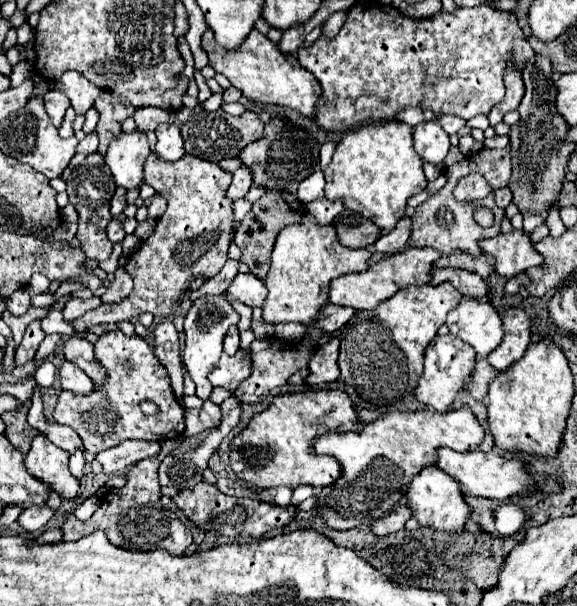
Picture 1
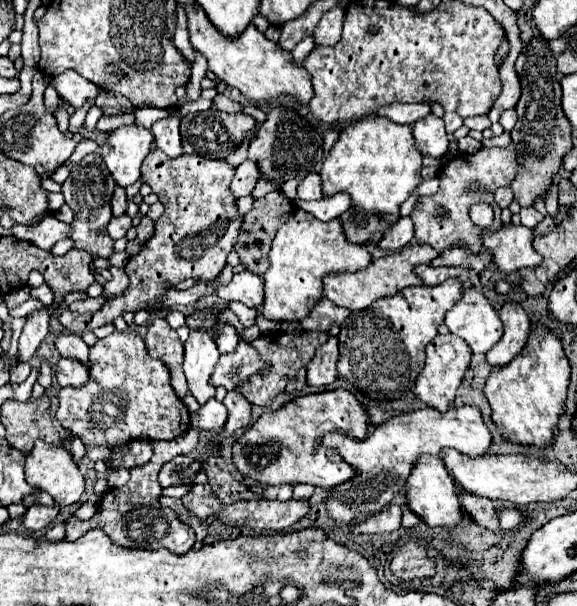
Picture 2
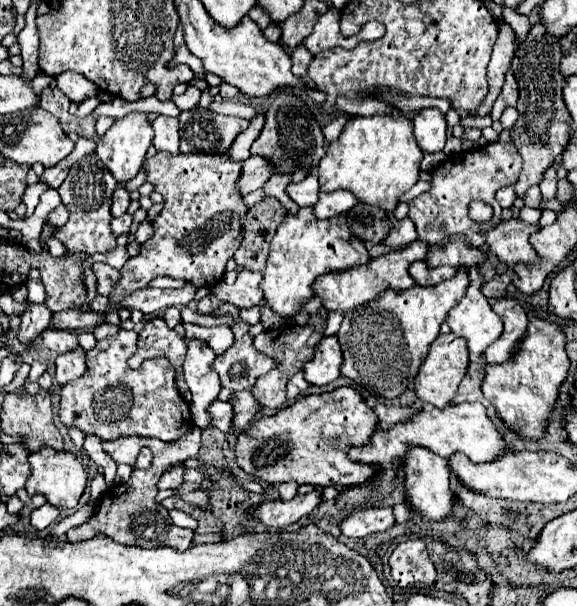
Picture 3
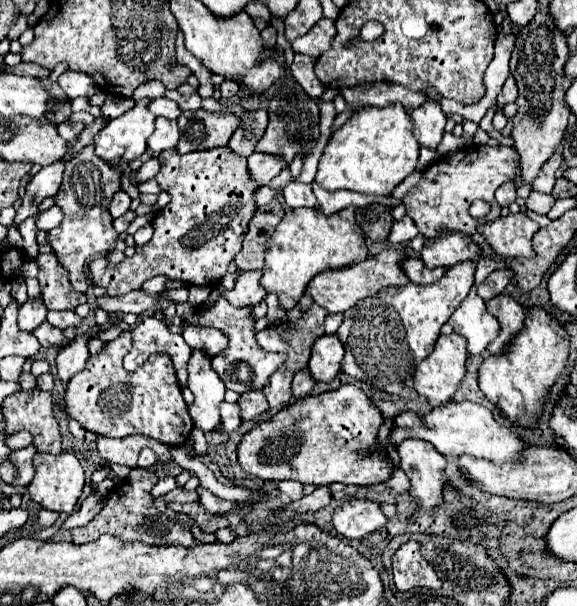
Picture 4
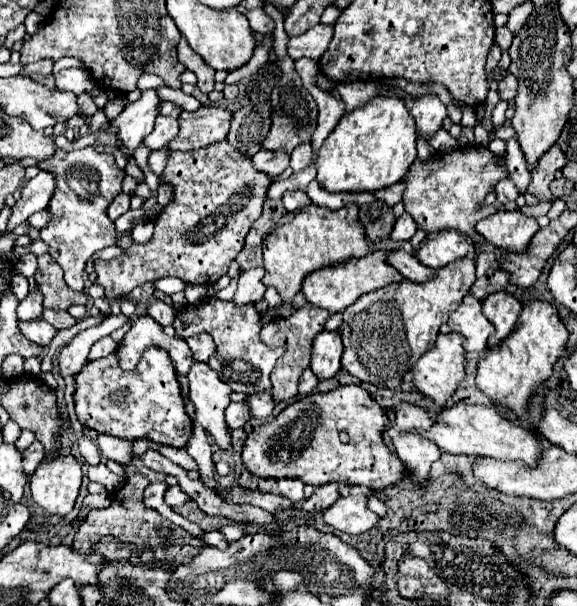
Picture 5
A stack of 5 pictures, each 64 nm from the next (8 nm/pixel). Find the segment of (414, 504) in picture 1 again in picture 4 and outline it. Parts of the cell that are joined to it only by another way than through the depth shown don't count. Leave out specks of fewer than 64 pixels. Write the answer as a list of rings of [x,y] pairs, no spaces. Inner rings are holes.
[[[404,440],[398,454],[400,466],[412,482],[410,496],[416,500],[420,510],[432,514],[444,502],[446,458],[422,440]]]

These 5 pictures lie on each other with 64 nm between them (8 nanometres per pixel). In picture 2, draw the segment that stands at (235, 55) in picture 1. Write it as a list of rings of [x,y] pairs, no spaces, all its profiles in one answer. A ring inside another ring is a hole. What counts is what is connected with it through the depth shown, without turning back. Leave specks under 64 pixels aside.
[[[188,8],[188,28],[190,28],[190,42],[192,48],[202,52],[208,60],[208,70],[218,76],[218,80],[226,82],[228,86],[238,88],[248,100],[260,102],[260,100],[272,100],[280,96],[288,96],[298,100],[300,104],[308,106],[308,102],[314,96],[312,76],[306,72],[306,68],[298,66],[288,52],[284,52],[276,42],[268,40],[262,32],[250,24],[246,32],[236,40],[224,40],[220,32],[212,26],[212,22],[206,18],[206,14],[200,8]]]

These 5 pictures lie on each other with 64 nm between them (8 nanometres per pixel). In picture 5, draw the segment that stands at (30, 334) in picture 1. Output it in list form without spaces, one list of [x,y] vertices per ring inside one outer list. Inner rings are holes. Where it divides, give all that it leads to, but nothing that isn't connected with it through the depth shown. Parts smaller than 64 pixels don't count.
[[[40,290],[28,292],[28,296],[18,306],[18,320],[20,322],[32,322],[42,318],[42,294]]]

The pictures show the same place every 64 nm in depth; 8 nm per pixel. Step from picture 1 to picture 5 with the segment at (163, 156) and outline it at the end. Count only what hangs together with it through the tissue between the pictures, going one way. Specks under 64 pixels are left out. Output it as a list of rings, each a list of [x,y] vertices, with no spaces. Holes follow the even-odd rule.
[[[158,116],[154,132],[146,136],[144,144],[154,152],[154,150],[168,150],[168,144],[178,136],[178,120]]]

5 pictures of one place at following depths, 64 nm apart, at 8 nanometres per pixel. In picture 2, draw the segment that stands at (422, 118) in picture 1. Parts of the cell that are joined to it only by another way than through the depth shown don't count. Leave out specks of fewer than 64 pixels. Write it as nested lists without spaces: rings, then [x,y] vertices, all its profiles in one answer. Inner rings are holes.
[[[390,104],[378,112],[378,116],[386,116],[402,124],[414,124],[420,118],[426,118],[428,114],[430,114],[428,104]]]

